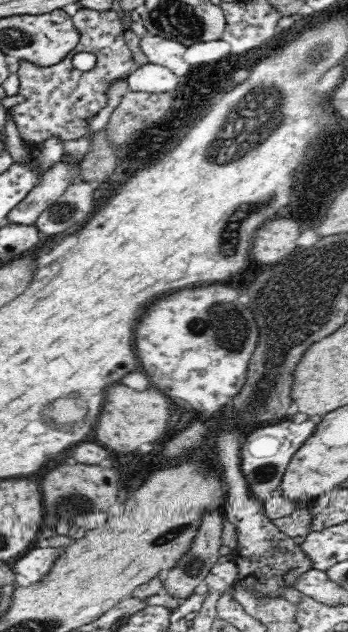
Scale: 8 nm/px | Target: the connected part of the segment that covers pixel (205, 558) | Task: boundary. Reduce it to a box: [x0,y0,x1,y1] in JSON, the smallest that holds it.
[162,508,223,601]

